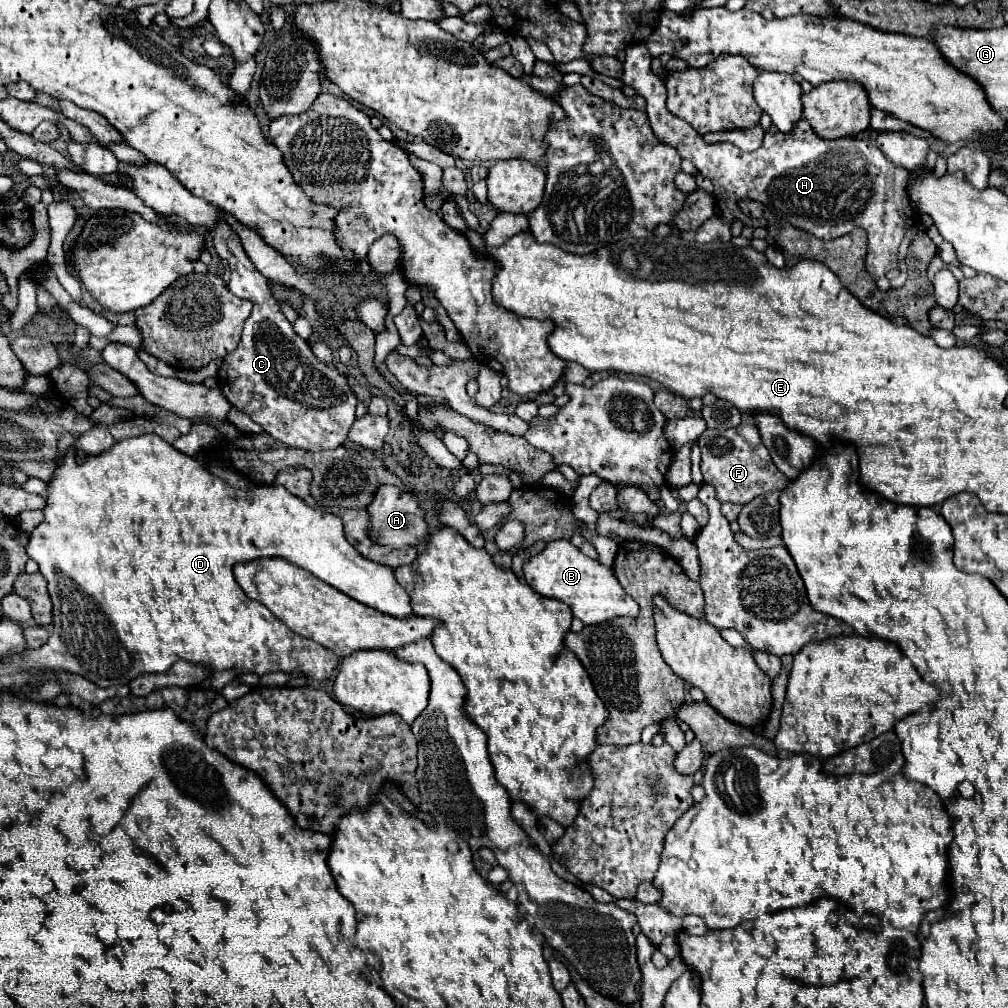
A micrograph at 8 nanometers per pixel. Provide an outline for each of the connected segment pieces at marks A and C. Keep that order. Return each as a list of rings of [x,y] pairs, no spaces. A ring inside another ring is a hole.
[[[381,485],[375,493],[375,499],[367,507],[367,511],[371,515],[369,535],[379,545],[387,545],[391,549],[421,547],[429,537],[429,523],[425,519],[425,511],[419,507],[417,499],[411,493],[405,493],[399,487]]]
[[[221,225],[211,237],[217,255],[231,265],[229,291],[253,303],[237,349],[219,367],[221,393],[235,409],[247,413],[265,433],[285,445],[307,451],[337,449],[347,439],[357,407],[357,395],[351,391],[345,373],[321,363],[309,343],[295,335],[291,323],[281,315],[267,279],[255,269],[235,233]]]

